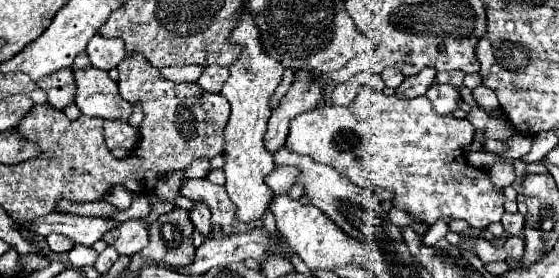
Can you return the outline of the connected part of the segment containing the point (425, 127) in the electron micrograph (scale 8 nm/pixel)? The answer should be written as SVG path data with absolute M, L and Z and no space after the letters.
M361 89L355 101L347 107L325 105L297 115L291 121L285 147L297 155L307 155L317 163L335 167L359 187L381 187L393 191L395 207L409 211L415 219L427 221L429 225L433 225L437 219L463 219L473 229L485 229L489 223L501 221L501 215L505 213L505 197L491 185L487 171L465 163L463 149L471 145L473 133L475 129L467 119L439 115L425 95L415 99L399 99L395 95L387 97L385 93L377 93L373 89Z

